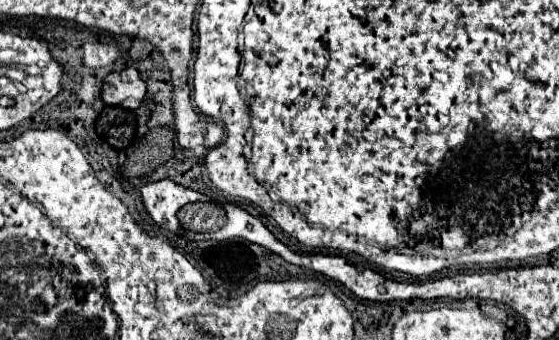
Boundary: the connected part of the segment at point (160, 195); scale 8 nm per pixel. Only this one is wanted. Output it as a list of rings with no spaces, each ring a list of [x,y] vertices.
[[[171,179],[147,183],[141,189],[141,195],[143,195],[145,209],[149,211],[153,221],[161,227],[167,227],[173,233],[179,233],[179,229],[185,229],[181,225],[181,219],[177,217],[177,211],[181,211],[187,203],[209,201],[209,199],[201,197],[199,193],[179,195],[179,183],[175,183]]]

